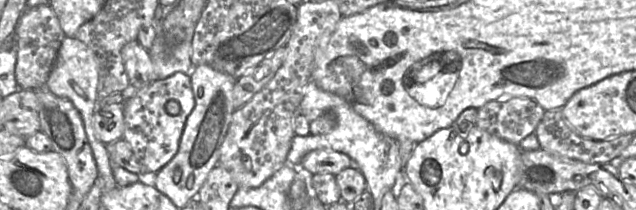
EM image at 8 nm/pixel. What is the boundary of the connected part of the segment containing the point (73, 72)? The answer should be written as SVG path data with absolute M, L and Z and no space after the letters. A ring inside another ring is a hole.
M65 37L56 58L54 67L46 82L46 87L54 95L70 100L80 112L85 132L97 163L98 175L104 180L104 192L118 186L112 171L112 161L106 144L99 140L93 125L97 103L99 71L95 53L85 43L75 37Z

